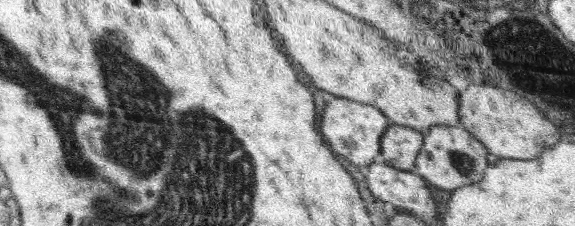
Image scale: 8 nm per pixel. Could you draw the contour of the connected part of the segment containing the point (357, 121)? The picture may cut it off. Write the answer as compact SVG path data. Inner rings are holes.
M341 96L328 98L331 102L326 104L323 111L320 133L335 154L343 156L365 170L372 162L379 159L380 142L390 123L388 118L371 104L363 104Z

